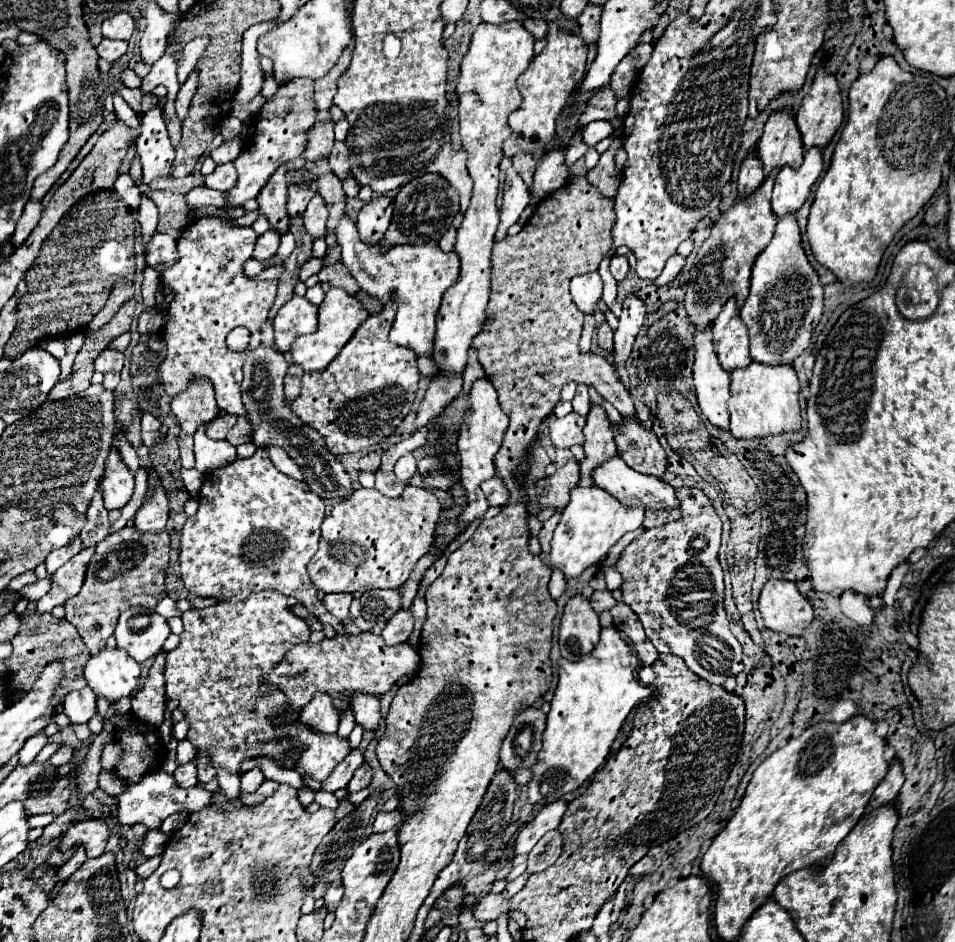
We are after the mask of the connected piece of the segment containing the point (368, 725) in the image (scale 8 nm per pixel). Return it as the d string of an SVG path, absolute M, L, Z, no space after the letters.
M355 693L355 697L351 697L351 707L357 723L363 725L363 729L377 729L381 719L379 697L371 697L367 693Z

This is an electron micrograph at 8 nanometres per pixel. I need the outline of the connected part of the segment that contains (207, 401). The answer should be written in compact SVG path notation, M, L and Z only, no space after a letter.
M193 381L187 391L179 393L175 401L171 401L171 411L179 419L179 449L181 449L181 465L185 469L195 467L193 457L193 433L203 421L213 419L219 413L215 403L215 393L209 381Z

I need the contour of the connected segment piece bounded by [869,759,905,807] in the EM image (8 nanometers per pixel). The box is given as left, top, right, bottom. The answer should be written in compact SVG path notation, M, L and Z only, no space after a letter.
M893 759L885 779L875 787L875 793L873 793L875 799L869 801L869 807L879 807L879 805L885 805L885 803L893 803L901 785L903 785L903 781L905 781L903 765L901 765L899 759Z

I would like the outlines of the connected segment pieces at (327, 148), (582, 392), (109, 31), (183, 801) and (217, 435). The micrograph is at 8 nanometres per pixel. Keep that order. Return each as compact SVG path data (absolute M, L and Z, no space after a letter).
M319 121L309 129L307 135L307 145L303 151L305 161L319 161L319 157L329 157L331 149L333 149L333 125L335 121Z
M577 385L577 393L575 393L575 399L571 403L573 403L575 413L579 413L581 417L587 417L589 409L591 409L591 401L589 401L589 395L587 395L587 385Z
M115 13L113 17L105 19L101 25L105 39L123 39L129 41L135 31L135 19L129 13Z
M155 771L149 773L147 777L135 781L135 785L127 785L125 793L121 793L117 797L117 805L119 805L119 823L145 823L149 829L159 829L159 825L163 823L165 817L169 817L171 813L197 813L199 809L205 807L213 807L213 793L205 791L201 785L191 787L191 789L181 789L173 775L167 775L165 771Z
M223 415L223 417L215 419L215 421L207 427L207 435L209 435L211 439L225 439L227 431L235 425L235 421L237 421L235 415Z

